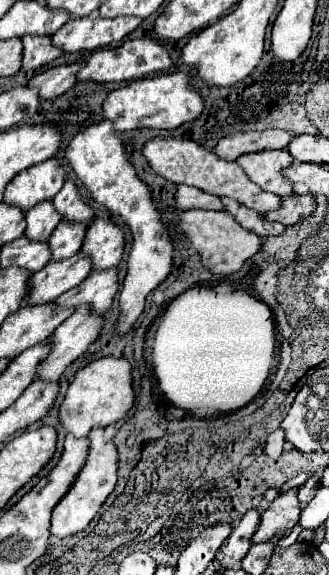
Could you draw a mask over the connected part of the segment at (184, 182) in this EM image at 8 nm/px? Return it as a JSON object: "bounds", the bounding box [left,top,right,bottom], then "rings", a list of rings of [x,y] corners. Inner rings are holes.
{"bounds":[143,139,281,213],"rings":[[[151,139],[143,147],[143,155],[147,157],[149,165],[165,179],[177,183],[177,193],[175,201],[181,211],[189,209],[213,209],[213,211],[223,211],[225,205],[221,203],[219,197],[231,197],[259,213],[269,213],[281,207],[281,197],[275,193],[261,191],[237,163],[227,163],[217,157],[213,151],[205,151],[199,143],[189,141],[189,139]]]}

